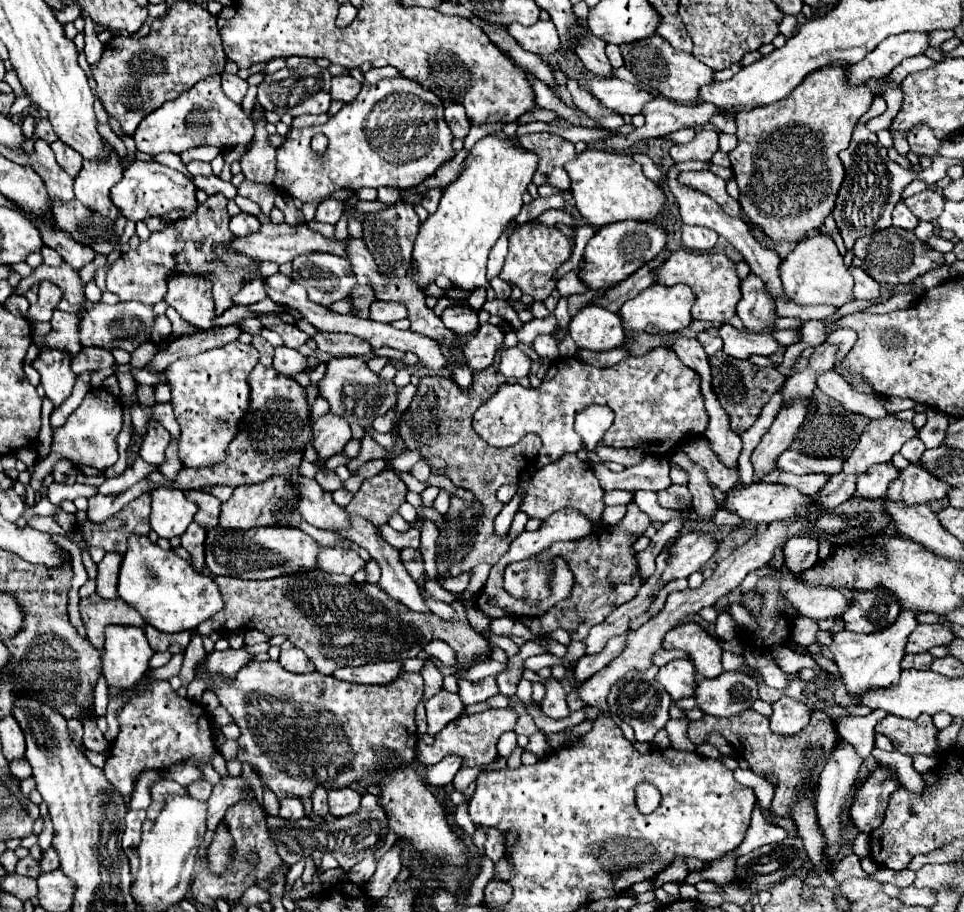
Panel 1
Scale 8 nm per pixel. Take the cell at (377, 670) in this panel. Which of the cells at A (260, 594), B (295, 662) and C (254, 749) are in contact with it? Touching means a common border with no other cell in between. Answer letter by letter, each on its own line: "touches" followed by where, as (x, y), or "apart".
A: touches (364, 664)
B: apart
C: touches (363, 683)

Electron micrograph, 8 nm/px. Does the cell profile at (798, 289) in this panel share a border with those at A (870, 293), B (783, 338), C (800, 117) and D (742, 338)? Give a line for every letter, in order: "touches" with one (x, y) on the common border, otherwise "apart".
A: touches (851, 275)
B: apart
C: touches (806, 236)
D: apart

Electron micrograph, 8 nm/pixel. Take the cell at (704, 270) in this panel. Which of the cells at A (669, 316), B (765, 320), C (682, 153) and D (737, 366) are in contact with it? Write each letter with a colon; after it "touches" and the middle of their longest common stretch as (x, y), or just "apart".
A: touches (686, 285)
B: touches (740, 297)
C: apart
D: apart

